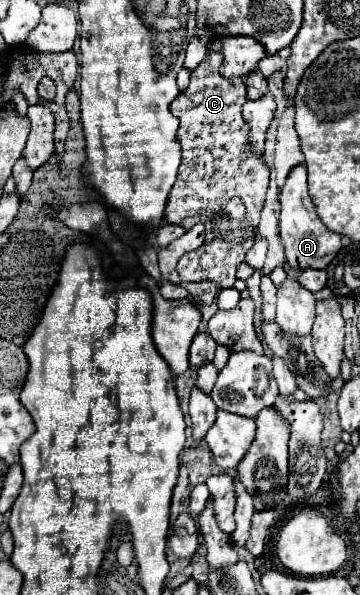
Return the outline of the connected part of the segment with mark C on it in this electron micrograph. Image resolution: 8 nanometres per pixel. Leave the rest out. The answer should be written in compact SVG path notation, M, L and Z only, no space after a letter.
M210 51L206 61L198 65L190 75L190 85L184 93L180 93L172 105L170 111L174 117L178 117L178 141L182 149L182 163L178 169L178 177L174 187L170 189L168 203L164 209L164 219L168 223L178 223L184 229L190 229L196 223L206 225L206 243L196 249L194 253L184 255L178 261L178 273L184 281L214 281L220 287L232 287L236 281L236 269L244 261L248 249L254 243L260 211L264 205L264 195L268 189L268 177L270 169L262 155L252 155L252 149L248 147L248 123L242 117L242 105L246 103L246 85L242 79L226 79L218 73L222 63L222 55Z

